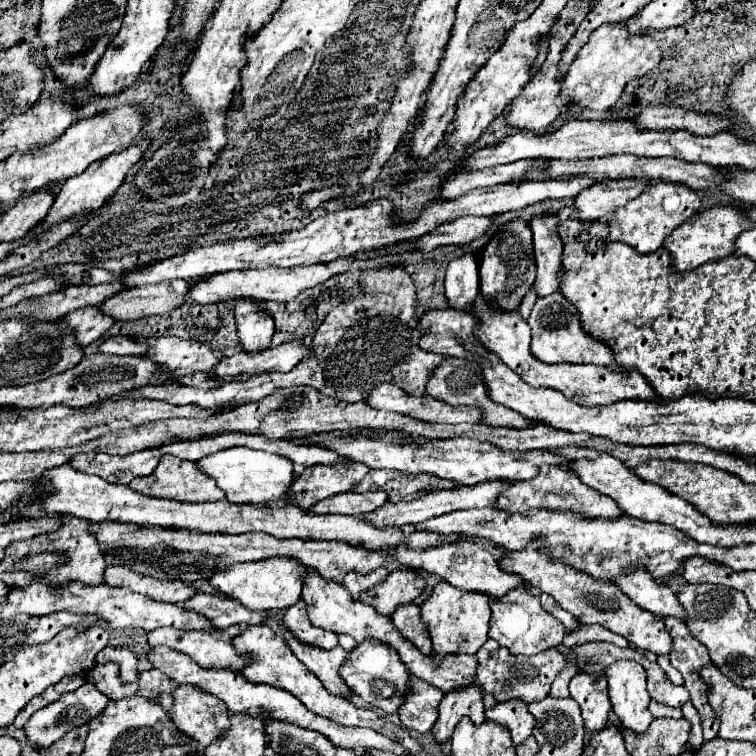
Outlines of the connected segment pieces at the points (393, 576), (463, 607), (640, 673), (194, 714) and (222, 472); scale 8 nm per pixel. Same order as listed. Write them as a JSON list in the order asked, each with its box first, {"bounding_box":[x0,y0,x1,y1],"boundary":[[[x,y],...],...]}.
[{"bounding_box":[362,568,426,616],"boundary":[[[408,568],[392,570],[384,582],[364,590],[362,602],[374,606],[382,616],[392,616],[398,604],[412,602],[426,590],[426,580]]]},{"bounding_box":[420,580,490,662],"boundary":[[[440,580],[434,586],[430,598],[420,606],[422,622],[428,628],[428,636],[432,640],[432,652],[436,662],[448,654],[476,654],[480,646],[488,640],[488,622],[490,622],[490,606],[486,594],[462,592],[460,588],[450,586]]]},{"bounding_box":[604,660,654,732],"boundary":[[[620,660],[604,670],[608,680],[608,694],[614,714],[620,718],[622,728],[632,732],[644,732],[654,720],[648,704],[650,696],[646,692],[646,674],[638,662]]]},{"bounding_box":[172,686,228,750],"boundary":[[[176,686],[174,690],[174,706],[172,706],[172,722],[182,734],[196,740],[200,750],[208,748],[208,744],[228,730],[228,708],[220,698],[204,694],[192,686]]]},{"bounding_box":[196,448,292,504],"boundary":[[[230,448],[210,454],[204,456],[196,466],[214,478],[216,486],[224,490],[226,500],[232,504],[272,504],[286,494],[292,482],[292,462],[288,458],[250,448]]]}]

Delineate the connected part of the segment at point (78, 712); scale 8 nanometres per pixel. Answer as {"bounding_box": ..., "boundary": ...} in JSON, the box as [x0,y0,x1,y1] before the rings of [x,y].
{"bounding_box":[24,682,108,748],"boundary":[[[86,682],[82,688],[78,688],[76,692],[68,692],[68,694],[62,694],[60,700],[48,704],[46,708],[38,710],[30,720],[28,724],[24,726],[24,732],[28,736],[28,742],[34,746],[34,748],[46,748],[50,746],[52,742],[56,742],[58,738],[62,738],[66,732],[70,732],[72,728],[76,726],[82,726],[84,722],[90,722],[92,718],[100,716],[100,712],[104,712],[108,704],[108,698],[96,690],[96,686],[92,682]]]}

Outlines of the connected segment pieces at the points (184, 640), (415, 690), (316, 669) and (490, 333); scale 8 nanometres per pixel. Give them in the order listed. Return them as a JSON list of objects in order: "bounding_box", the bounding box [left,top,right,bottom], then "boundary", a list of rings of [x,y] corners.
[{"bounding_box":[148,626,248,674],"boundary":[[[232,626],[218,632],[218,634],[204,634],[202,630],[176,630],[176,628],[158,628],[154,632],[148,632],[148,644],[150,646],[168,646],[172,650],[184,652],[188,656],[192,656],[192,660],[204,668],[214,668],[214,670],[232,670],[236,674],[240,674],[240,670],[244,670],[244,666],[248,664],[248,658],[244,658],[244,654],[236,654],[236,648],[232,646],[232,638],[236,638],[236,634],[240,634],[240,626]]]},{"bounding_box":[398,676,444,732],"boundary":[[[410,676],[408,680],[408,698],[400,706],[398,716],[404,728],[414,732],[428,732],[436,722],[436,700],[442,700],[444,694],[432,684]]]},{"bounding_box":[280,626,350,698],"boundary":[[[280,626],[280,628],[284,632],[284,640],[286,640],[288,648],[292,650],[292,654],[296,654],[296,658],[302,664],[306,664],[306,668],[312,674],[316,674],[320,678],[320,682],[326,686],[328,692],[346,698],[350,690],[344,682],[340,682],[342,678],[338,676],[338,668],[342,666],[348,652],[342,646],[336,646],[332,650],[316,650],[314,646],[304,646],[304,642],[296,642],[296,638],[292,638],[292,634],[288,634],[288,630],[284,630],[284,626]]]},{"bounding_box":[472,294,658,406],"boundary":[[[480,294],[474,300],[472,314],[476,318],[476,338],[478,342],[500,356],[500,360],[514,370],[526,384],[530,386],[548,386],[560,390],[570,402],[580,406],[604,406],[618,400],[632,400],[632,398],[658,398],[652,390],[648,380],[638,372],[616,372],[606,366],[592,366],[592,364],[544,364],[538,362],[530,352],[530,326],[520,316],[518,310],[512,314],[504,314],[504,310],[488,310],[484,306],[484,298]]]}]

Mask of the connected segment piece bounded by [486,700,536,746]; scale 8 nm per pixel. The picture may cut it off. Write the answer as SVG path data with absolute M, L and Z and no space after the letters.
M508 700L508 702L500 702L494 708L486 710L486 720L496 722L496 724L504 724L504 728L508 728L514 746L518 746L520 742L524 742L534 728L534 716L528 712L528 704L524 704L522 700Z

